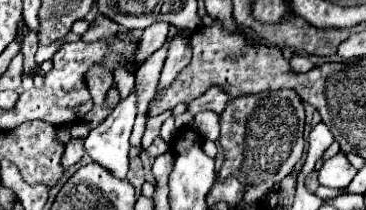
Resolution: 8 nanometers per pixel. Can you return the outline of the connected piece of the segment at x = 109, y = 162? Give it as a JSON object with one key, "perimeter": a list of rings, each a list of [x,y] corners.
{"perimeter":[[[132,87],[130,95],[122,99],[116,109],[108,115],[108,119],[92,129],[86,137],[86,153],[114,173],[118,179],[124,179],[128,173],[128,149],[130,149],[130,133],[134,119],[138,115],[138,97],[136,87]]]}

